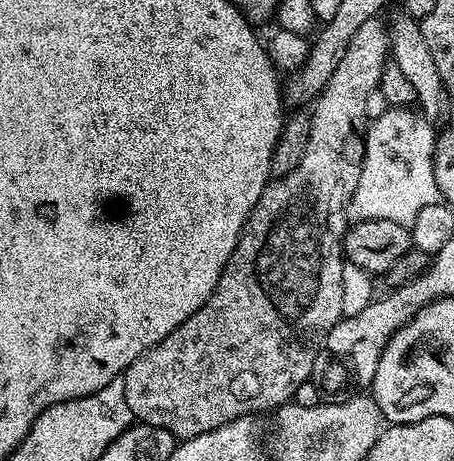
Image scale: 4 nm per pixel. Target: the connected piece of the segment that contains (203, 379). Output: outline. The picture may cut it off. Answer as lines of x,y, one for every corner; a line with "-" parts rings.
381,16
368,19
360,26
360,31
356,31
356,35
352,35
352,43
348,43
348,51
344,51
344,55
338,59
336,71
332,71
332,79
328,79
328,83
322,88
321,93
313,102
312,112
310,113
308,147
304,147
304,159
300,159
298,166
288,175
273,178
267,184
266,190
260,195
256,207
250,213
249,219
246,220
246,226
242,229
240,239
236,243
236,247
232,251
232,255
228,259
228,263
224,267
212,295
191,317
184,319
184,323
180,323
180,327
176,327
176,331
172,331
167,337
160,339
160,343
156,343
148,351
144,351
144,355
140,355
140,359
132,362
126,368
125,373
122,374
124,399
128,399
128,411
132,411
135,422
160,427
164,431
171,433
175,439
204,435
208,431
216,431
216,427
224,427
224,423
232,423
232,419
237,417
259,415
258,413
264,412
265,409
270,409
269,411
277,410
278,406
287,404
293,398
296,387
300,387
300,383
311,380
316,355
322,349
322,345
325,343
327,335
332,331
332,327
336,327
336,323
343,318
344,279
342,278
342,271
344,268
344,254
342,252
342,240
346,238
348,228
346,213
348,217
348,210
351,208
354,192
360,183
360,171
366,154
366,139
364,136
366,112
364,111
364,103
368,103
368,95
372,95
372,91
378,89
380,75
384,71
386,64
388,64
388,58
390,57
390,34
387,22
385,20
382,22
382,20

